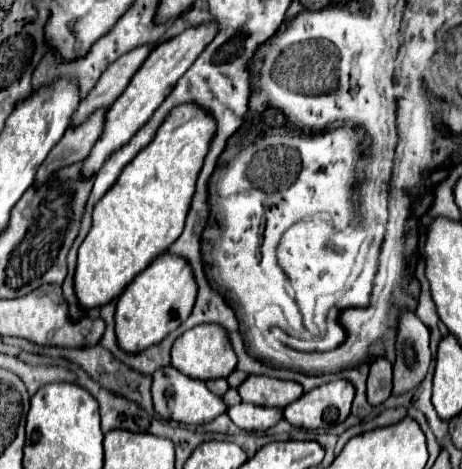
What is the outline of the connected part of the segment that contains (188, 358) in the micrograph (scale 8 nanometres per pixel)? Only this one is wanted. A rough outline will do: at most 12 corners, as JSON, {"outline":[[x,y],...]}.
{"outline":[[214,325],[188,329],[174,369],[198,381],[228,377],[236,357]]}

